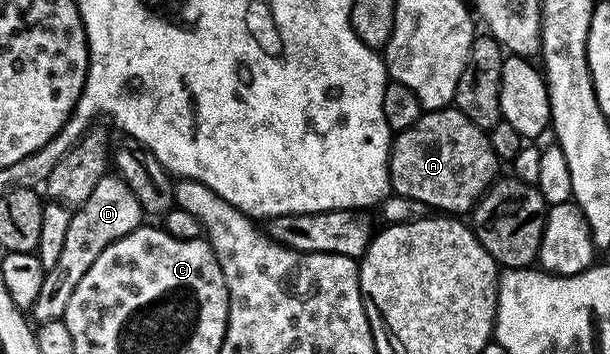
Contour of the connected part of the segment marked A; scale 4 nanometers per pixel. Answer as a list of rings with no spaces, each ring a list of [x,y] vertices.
[[[449,105],[439,111],[424,111],[414,125],[399,132],[393,138],[388,153],[388,181],[391,190],[403,199],[413,199],[423,203],[425,208],[437,207],[440,213],[471,212],[480,196],[492,186],[497,178],[498,160],[492,152],[489,136],[457,111],[455,106]]]

